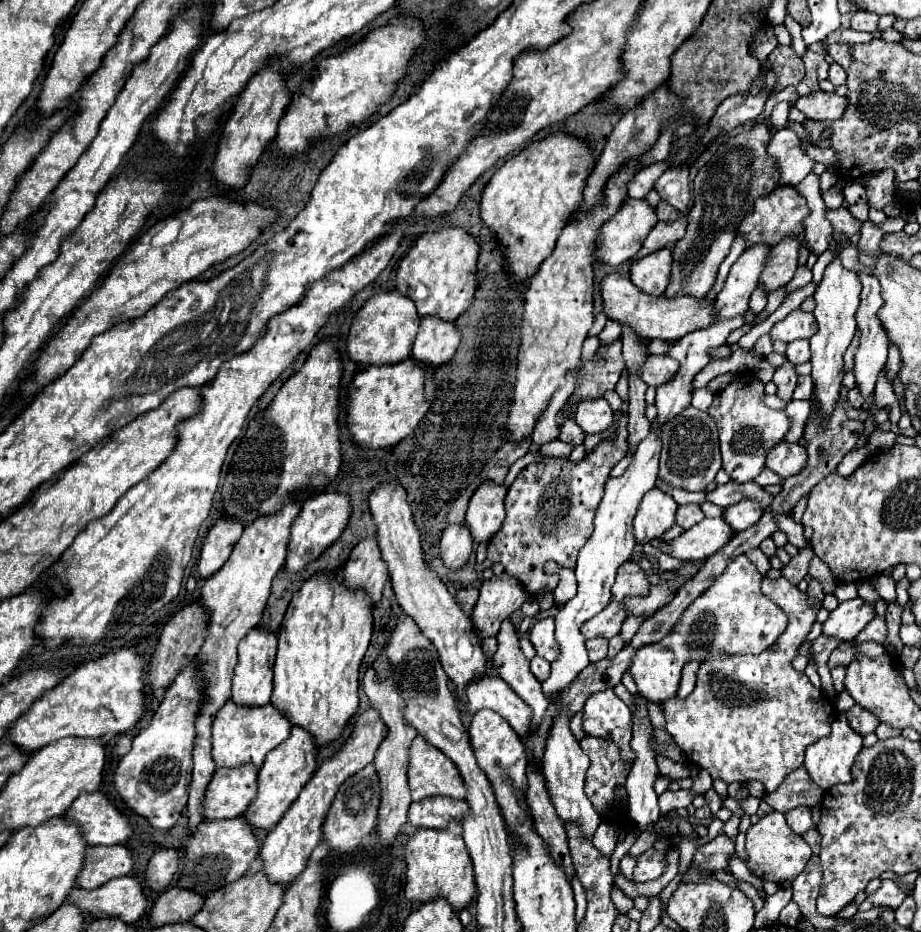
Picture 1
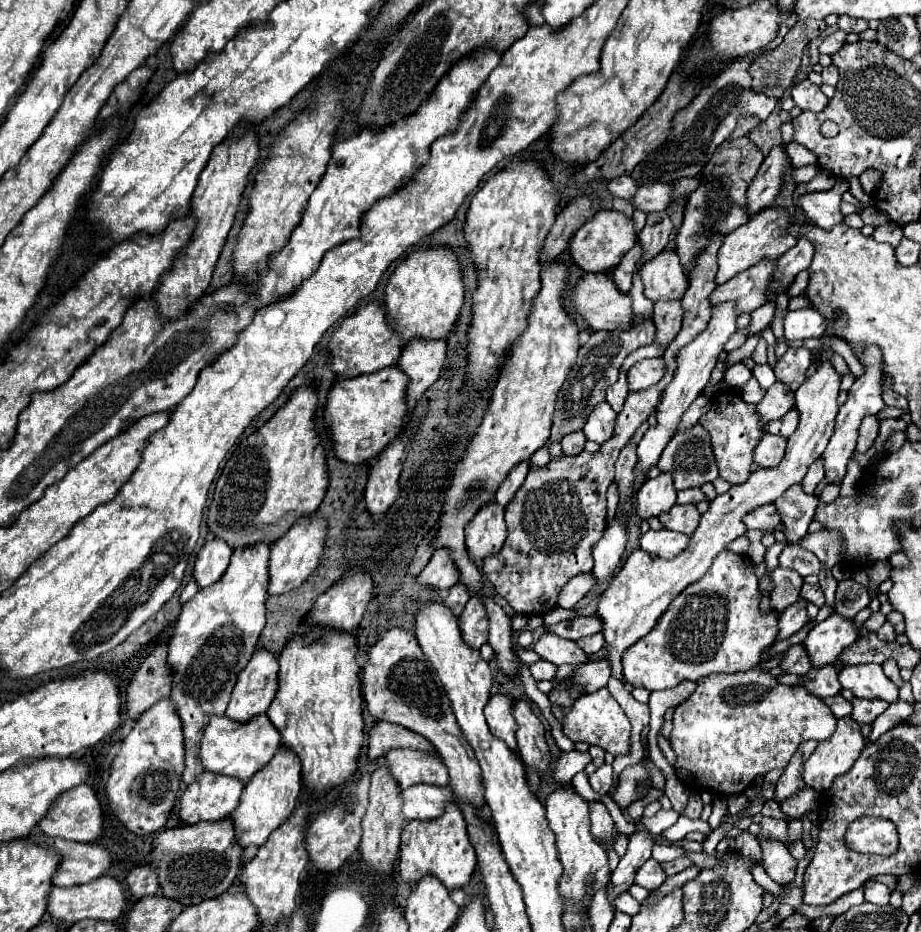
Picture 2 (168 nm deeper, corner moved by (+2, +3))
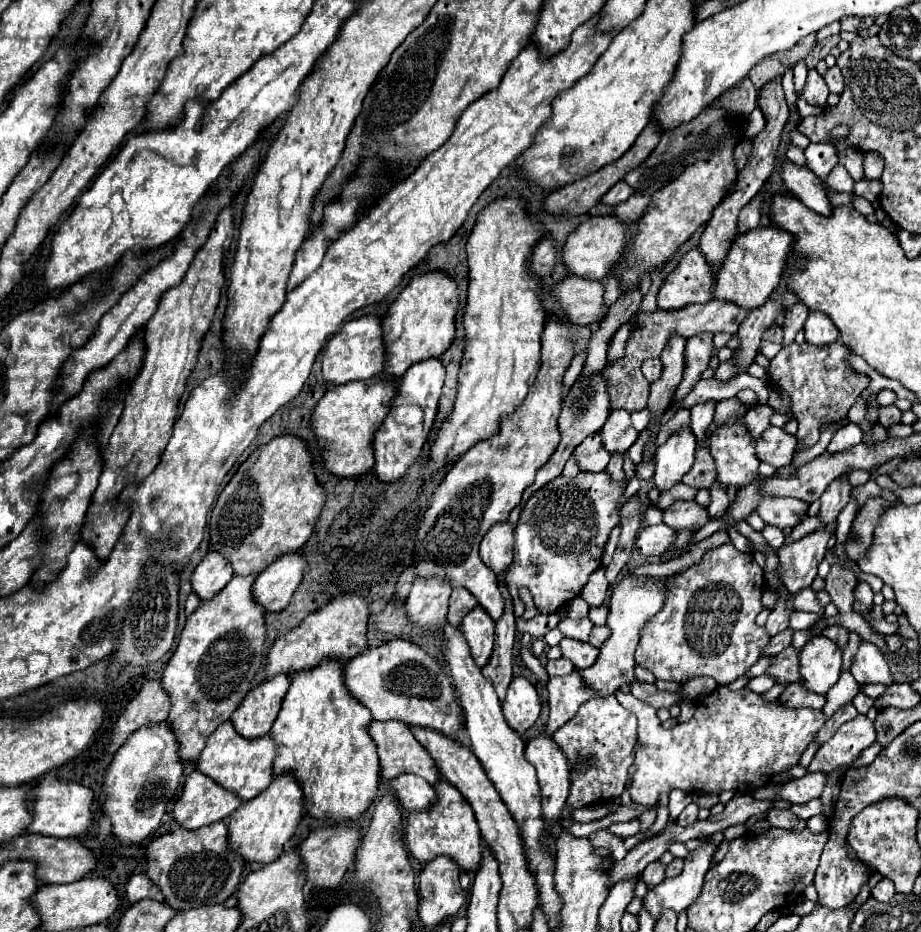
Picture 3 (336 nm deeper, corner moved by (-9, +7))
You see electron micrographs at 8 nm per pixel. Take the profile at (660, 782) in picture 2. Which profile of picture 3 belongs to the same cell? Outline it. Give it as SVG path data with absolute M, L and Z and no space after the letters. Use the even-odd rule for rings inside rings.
M675 789L669 793L669 816L671 820L677 820L684 808L692 802L691 794Z

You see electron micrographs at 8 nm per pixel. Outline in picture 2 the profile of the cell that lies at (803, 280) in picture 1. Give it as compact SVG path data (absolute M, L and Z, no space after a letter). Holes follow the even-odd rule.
M768 300L764 306L760 306L756 312L752 312L752 320L750 320L750 326L748 326L748 334L756 334L756 332L764 330L766 324L772 320L774 310L776 310L776 302L774 300Z

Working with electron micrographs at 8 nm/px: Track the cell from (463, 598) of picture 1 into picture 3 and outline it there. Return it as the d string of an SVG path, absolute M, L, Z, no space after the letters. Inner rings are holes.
M453 588L451 598L449 598L449 616L447 622L451 626L459 626L461 618L471 612L477 606L475 596L471 596L471 592L467 592L465 588Z

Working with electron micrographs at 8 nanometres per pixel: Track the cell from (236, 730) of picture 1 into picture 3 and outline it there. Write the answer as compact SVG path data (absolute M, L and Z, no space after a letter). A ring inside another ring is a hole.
M223 722L207 740L207 746L203 748L199 762L195 762L195 766L205 776L213 778L217 784L237 794L243 802L249 802L271 784L275 756L277 756L277 748L269 734L255 740L243 740L243 736L235 732L231 722Z

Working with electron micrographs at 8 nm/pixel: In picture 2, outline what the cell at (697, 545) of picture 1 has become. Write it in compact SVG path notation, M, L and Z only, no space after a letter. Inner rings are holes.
M648 530L640 538L640 548L648 554L656 554L660 558L672 558L678 556L684 548L688 548L688 540L692 540L688 534L672 532L672 530Z

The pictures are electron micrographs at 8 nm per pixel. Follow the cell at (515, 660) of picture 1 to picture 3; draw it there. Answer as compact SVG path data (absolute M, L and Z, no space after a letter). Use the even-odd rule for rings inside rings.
M549 320L545 324L545 330L541 334L543 350L541 350L541 366L537 372L537 380L531 386L521 408L517 408L513 416L503 420L501 430L491 440L477 442L469 452L465 452L455 462L455 466L447 472L443 482L433 492L433 496L429 500L429 508L425 510L425 514L419 522L419 528L417 528L417 542L413 548L415 576L417 578L433 578L433 576L447 578L447 582L453 584L455 588L461 586L461 588L469 590L477 598L479 606L493 620L499 620L503 614L503 598L501 598L501 590L497 584L497 576L479 558L479 544L493 524L505 522L509 518L511 510L521 502L525 488L535 482L537 470L553 456L553 452L561 440L559 428L557 428L557 418L561 412L561 390L563 390L561 380L563 380L565 370L569 368L571 358L573 358L573 344L571 344L569 336L571 334L565 324L561 324L557 320Z

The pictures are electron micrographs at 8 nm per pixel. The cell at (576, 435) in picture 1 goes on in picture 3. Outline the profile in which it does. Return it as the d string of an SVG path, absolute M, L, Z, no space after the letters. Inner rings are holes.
M597 434L587 436L583 444L579 444L573 452L573 460L583 472L603 472L609 464L609 458L611 454L603 448L603 442Z

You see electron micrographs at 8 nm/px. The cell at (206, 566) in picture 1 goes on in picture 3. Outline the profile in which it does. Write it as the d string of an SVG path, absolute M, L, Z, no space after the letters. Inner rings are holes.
M209 552L195 568L191 576L191 586L199 600L211 600L231 578L233 570L227 558L219 556L219 552Z

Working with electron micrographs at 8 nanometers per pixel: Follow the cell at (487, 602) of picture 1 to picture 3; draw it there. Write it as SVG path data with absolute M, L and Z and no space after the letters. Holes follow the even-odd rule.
M473 608L467 616L463 616L459 630L471 648L471 656L479 668L483 668L493 652L495 642L495 622L483 608Z

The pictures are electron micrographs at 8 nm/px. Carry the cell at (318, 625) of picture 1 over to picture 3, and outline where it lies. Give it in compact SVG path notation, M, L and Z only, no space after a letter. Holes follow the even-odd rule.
M329 660L313 670L297 672L297 676L291 678L291 686L283 700L281 712L269 732L273 742L279 746L273 762L273 776L285 772L293 774L305 794L307 812L313 818L329 818L333 822L357 820L359 816L363 816L369 804L375 800L379 786L377 746L367 734L371 712L347 692L341 668L343 664L339 660Z

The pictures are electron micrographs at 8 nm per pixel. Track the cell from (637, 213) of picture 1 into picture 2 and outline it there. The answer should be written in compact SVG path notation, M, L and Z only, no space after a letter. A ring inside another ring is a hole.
M600 210L590 222L586 222L570 242L570 254L574 262L586 272L610 272L622 260L622 256L634 248L636 244L636 230L634 220L618 210ZM614 222L618 228L614 228Z

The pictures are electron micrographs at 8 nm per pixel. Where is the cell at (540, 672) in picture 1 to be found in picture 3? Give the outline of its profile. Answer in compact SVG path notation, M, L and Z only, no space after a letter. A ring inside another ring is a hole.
M559 658L559 660L549 660L547 664L547 674L549 676L567 676L575 670L575 666L567 660L567 658Z

